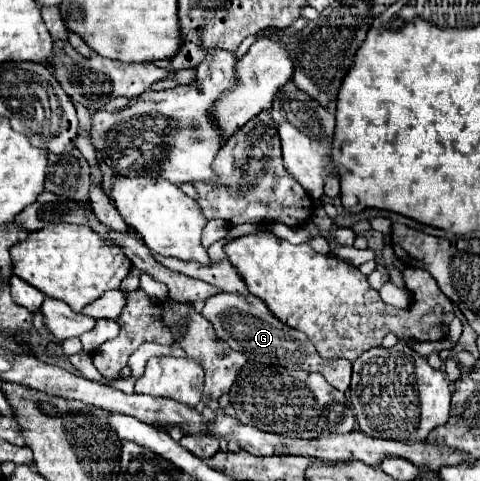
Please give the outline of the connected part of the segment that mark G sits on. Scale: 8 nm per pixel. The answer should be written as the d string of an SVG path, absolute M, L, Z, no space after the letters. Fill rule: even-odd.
M218 293L210 297L202 309L202 315L214 325L218 337L226 341L232 349L242 351L248 359L266 363L266 365L278 365L286 369L300 369L300 371L318 371L326 377L326 381L336 387L338 391L346 391L350 385L350 373L352 363L348 359L322 359L306 333L288 327L278 317L270 313L266 303L254 295L236 295L236 293Z

